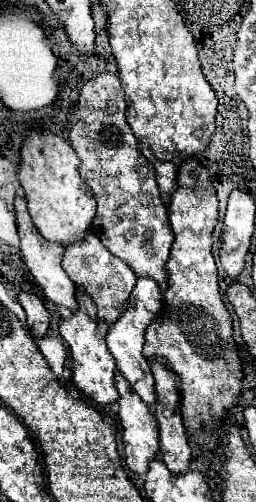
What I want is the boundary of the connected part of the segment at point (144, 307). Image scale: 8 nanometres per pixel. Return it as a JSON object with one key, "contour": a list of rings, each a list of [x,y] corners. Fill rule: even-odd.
{"contour":[[[140,276],[136,288],[130,294],[128,310],[122,314],[122,318],[118,322],[114,322],[110,326],[110,332],[106,336],[110,354],[116,358],[118,370],[130,382],[130,386],[142,398],[142,402],[146,402],[148,406],[152,406],[156,402],[156,392],[154,392],[154,378],[152,378],[152,372],[150,372],[150,364],[148,364],[148,360],[142,354],[144,334],[146,334],[146,326],[150,326],[152,320],[158,318],[158,314],[162,310],[164,310],[164,306],[162,306],[162,290],[160,290],[160,286],[152,278]]]}

